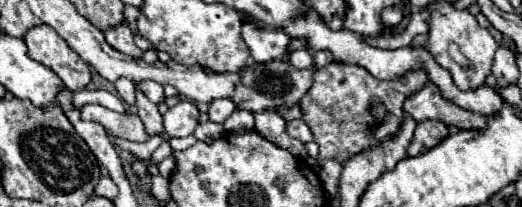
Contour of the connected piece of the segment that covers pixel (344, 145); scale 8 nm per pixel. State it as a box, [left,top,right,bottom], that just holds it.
[299,63,427,163]

